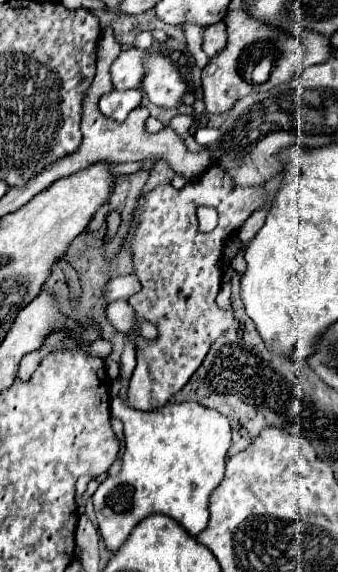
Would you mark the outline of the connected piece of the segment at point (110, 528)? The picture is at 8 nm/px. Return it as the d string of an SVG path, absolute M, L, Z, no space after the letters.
M119 396L111 400L111 414L125 424L125 452L121 474L107 476L93 494L105 546L111 552L119 550L141 518L153 512L171 516L191 536L203 532L209 522L209 494L223 478L225 458L231 446L229 420L199 402L169 402L159 410L141 412L129 408Z

